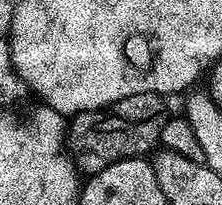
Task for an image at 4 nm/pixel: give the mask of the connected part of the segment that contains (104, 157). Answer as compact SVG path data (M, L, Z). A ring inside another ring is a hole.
M144 92L140 96L120 100L113 108L73 115L68 122L68 153L75 166L91 175L105 166L111 166L113 162L149 155L162 137L168 117L166 102L167 99L161 94ZM122 114L134 114L134 119L125 118Z

